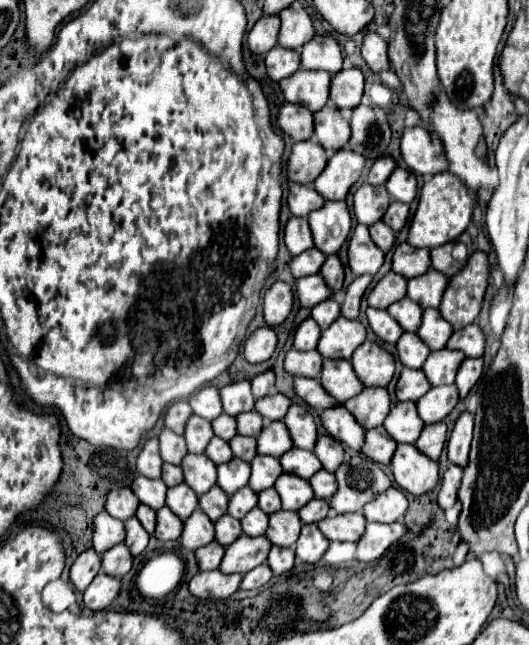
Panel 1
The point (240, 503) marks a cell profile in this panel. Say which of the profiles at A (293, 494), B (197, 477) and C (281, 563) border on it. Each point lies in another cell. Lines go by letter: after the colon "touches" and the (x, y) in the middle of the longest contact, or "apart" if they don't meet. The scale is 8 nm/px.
A: apart
B: apart
C: apart

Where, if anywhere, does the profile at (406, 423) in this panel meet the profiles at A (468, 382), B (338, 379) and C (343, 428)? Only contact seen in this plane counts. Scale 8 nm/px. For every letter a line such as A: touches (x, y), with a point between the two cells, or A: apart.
A: apart
B: apart
C: apart

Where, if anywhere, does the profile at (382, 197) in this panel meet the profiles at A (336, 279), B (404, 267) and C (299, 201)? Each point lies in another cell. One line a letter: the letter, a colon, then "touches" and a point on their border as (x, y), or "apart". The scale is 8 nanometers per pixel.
A: apart
B: apart
C: apart

